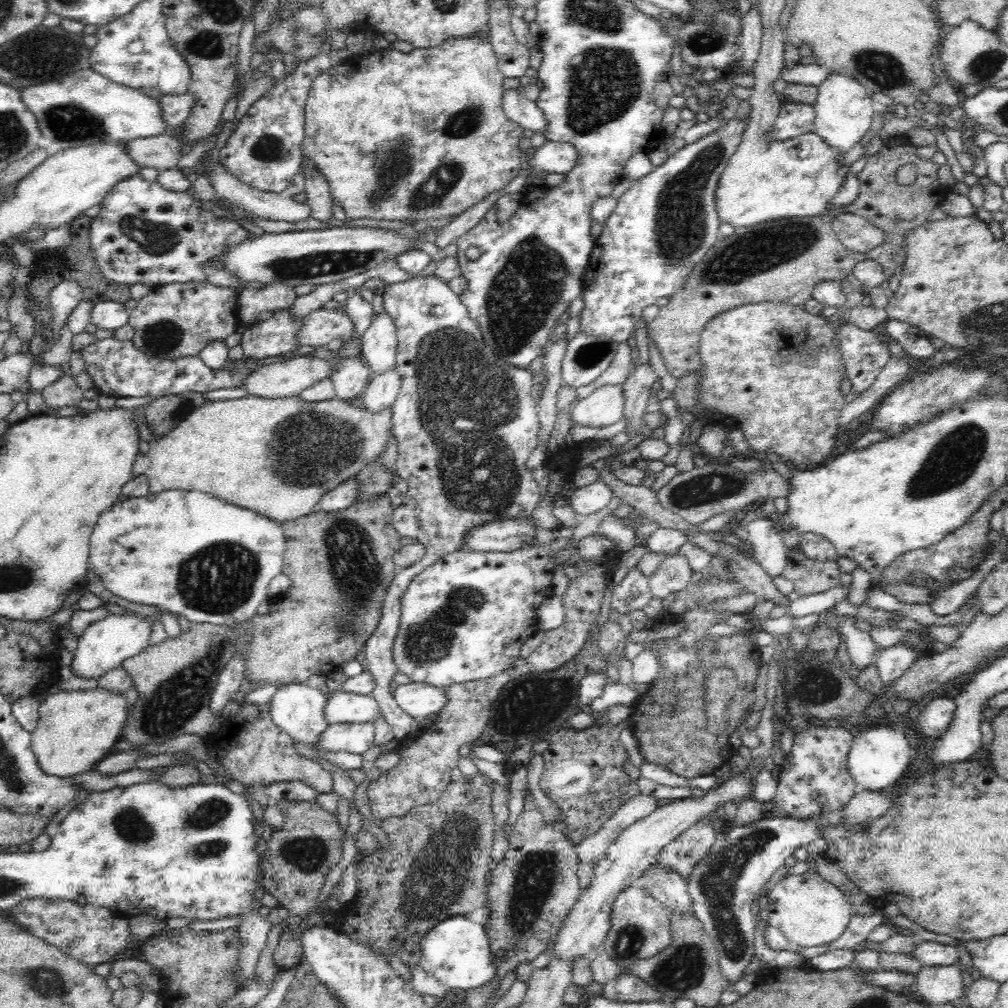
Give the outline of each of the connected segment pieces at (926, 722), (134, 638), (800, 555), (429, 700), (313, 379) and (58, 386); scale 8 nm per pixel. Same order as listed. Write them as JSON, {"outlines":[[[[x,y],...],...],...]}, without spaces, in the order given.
{"outlines":[[[[950,697],[932,699],[919,714],[920,728],[928,738],[938,740],[948,730],[954,713],[955,702]]],[[[128,612],[127,615],[112,615],[94,622],[83,632],[83,636],[77,639],[76,650],[73,652],[73,659],[69,667],[74,675],[83,678],[95,678],[98,680],[104,673],[110,672],[121,666],[122,661],[136,656],[149,645],[149,636],[152,630],[154,619],[142,617]]],[[[797,546],[788,549],[787,563],[781,575],[794,583],[795,591],[801,597],[838,586],[840,570],[836,561],[808,558]]],[[[428,683],[400,684],[392,696],[404,714],[417,720],[438,712],[446,704],[444,691]]],[[[300,356],[284,362],[263,365],[255,372],[248,374],[247,378],[236,388],[247,393],[247,397],[264,398],[265,400],[280,400],[299,396],[306,388],[310,388],[319,382],[329,378],[328,374],[333,372],[333,362],[318,360],[312,356]]],[[[60,375],[58,381],[46,386],[41,394],[50,409],[78,408],[84,400],[82,388],[72,375]]]]}

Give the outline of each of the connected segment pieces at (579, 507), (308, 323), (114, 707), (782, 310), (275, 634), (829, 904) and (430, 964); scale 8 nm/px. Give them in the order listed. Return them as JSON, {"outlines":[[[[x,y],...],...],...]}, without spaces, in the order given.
{"outlines":[[[[595,481],[590,485],[576,488],[568,499],[572,510],[581,520],[589,514],[602,510],[604,506],[608,506],[612,497],[610,487],[602,481]]],[[[345,308],[314,310],[314,313],[302,318],[302,322],[297,335],[298,348],[324,348],[337,339],[342,339],[344,346],[355,334],[355,324]]],[[[94,689],[82,691],[64,691],[49,694],[38,704],[38,722],[30,731],[30,749],[36,757],[38,767],[48,776],[66,778],[92,770],[101,760],[112,754],[115,745],[122,739],[122,728],[130,714],[124,695],[108,690]]],[[[759,301],[759,302],[758,302],[758,304],[742,304],[742,306],[736,306],[736,308],[732,308],[732,310],[726,310],[726,312],[720,312],[720,315],[717,315],[717,316],[716,316],[716,317],[715,317],[715,318],[714,318],[714,319],[713,319],[713,320],[710,320],[710,321],[708,321],[708,322],[707,322],[707,324],[706,324],[706,327],[705,327],[705,328],[704,328],[704,329],[703,329],[703,330],[702,330],[702,333],[701,333],[701,334],[700,334],[700,337],[699,337],[699,356],[700,356],[700,359],[701,359],[701,364],[702,364],[702,367],[701,367],[701,374],[700,374],[700,378],[699,378],[699,382],[698,382],[698,385],[699,385],[699,396],[698,396],[698,397],[697,397],[697,402],[696,402],[696,403],[695,403],[695,408],[694,408],[694,409],[691,409],[691,410],[690,410],[690,411],[688,411],[688,409],[682,409],[682,410],[683,410],[683,411],[687,411],[687,412],[688,412],[688,413],[690,413],[690,414],[692,414],[692,415],[693,415],[693,417],[694,417],[694,418],[695,418],[695,419],[696,419],[696,420],[700,420],[700,418],[703,418],[703,422],[705,422],[705,424],[707,424],[707,423],[709,423],[709,424],[712,424],[712,425],[715,425],[715,426],[719,426],[719,427],[722,427],[722,428],[728,428],[728,432],[732,432],[732,431],[734,431],[734,430],[740,430],[740,431],[741,431],[741,432],[742,432],[742,434],[743,434],[743,440],[744,440],[744,441],[746,441],[746,443],[747,443],[747,444],[748,444],[748,448],[750,448],[750,450],[752,450],[752,452],[754,452],[754,453],[755,453],[755,454],[759,454],[759,453],[765,453],[765,454],[767,454],[767,455],[768,455],[768,456],[769,456],[769,453],[771,453],[771,455],[772,455],[772,456],[773,456],[773,455],[774,455],[774,456],[775,456],[775,457],[776,457],[776,463],[777,463],[777,465],[779,465],[779,466],[780,466],[780,467],[781,467],[781,468],[783,468],[783,467],[785,467],[785,463],[784,463],[784,461],[788,461],[788,463],[792,463],[792,465],[794,465],[794,466],[798,466],[798,465],[805,465],[805,466],[806,466],[806,467],[807,467],[807,468],[811,468],[811,466],[812,466],[812,465],[813,465],[813,464],[817,464],[817,465],[819,465],[819,466],[820,466],[820,465],[822,465],[822,463],[824,463],[824,460],[826,460],[826,459],[828,459],[828,458],[829,458],[829,457],[830,457],[830,456],[831,456],[831,453],[832,453],[832,452],[833,452],[833,449],[834,449],[834,448],[835,448],[835,447],[836,447],[836,445],[837,445],[837,444],[838,444],[838,442],[839,442],[839,441],[840,441],[840,437],[841,437],[841,436],[840,436],[840,433],[841,433],[841,432],[842,432],[842,431],[843,431],[843,429],[842,429],[842,428],[840,428],[840,426],[839,426],[839,424],[838,424],[838,421],[837,421],[837,416],[838,416],[838,415],[839,415],[839,414],[840,414],[840,411],[842,411],[842,410],[843,410],[843,409],[844,409],[844,406],[845,406],[845,397],[844,397],[844,396],[842,396],[842,392],[840,392],[840,389],[841,389],[841,386],[842,386],[842,381],[843,381],[843,379],[844,379],[844,378],[845,378],[845,363],[844,363],[844,357],[842,357],[842,352],[841,352],[841,350],[842,350],[842,349],[840,349],[840,332],[842,332],[842,328],[844,328],[844,326],[848,326],[848,323],[849,323],[849,319],[848,319],[848,318],[846,318],[846,317],[844,317],[844,318],[840,318],[840,319],[839,319],[839,324],[835,324],[835,322],[833,322],[833,321],[828,321],[828,320],[827,320],[827,319],[828,319],[828,318],[825,318],[825,317],[823,317],[823,316],[821,316],[821,315],[812,315],[812,313],[810,313],[810,312],[808,312],[808,311],[807,311],[807,310],[806,310],[806,309],[805,309],[805,308],[804,308],[804,307],[802,307],[802,306],[796,306],[796,305],[795,305],[795,304],[790,304],[790,303],[789,303],[789,302],[776,302],[776,301]]],[[[391,493],[376,494],[368,500],[355,502],[351,507],[338,510],[338,512],[312,512],[306,516],[280,523],[280,529],[286,537],[284,567],[282,567],[281,573],[285,574],[292,581],[292,584],[285,594],[278,595],[273,600],[268,601],[274,604],[274,607],[271,606],[266,614],[256,614],[254,617],[230,627],[236,633],[236,644],[234,644],[232,657],[238,655],[244,659],[244,679],[248,679],[251,686],[260,688],[264,685],[280,686],[286,682],[305,683],[312,674],[328,675],[330,672],[342,670],[344,664],[356,660],[357,655],[364,650],[368,638],[376,630],[386,591],[397,571],[392,558],[402,546],[400,544],[401,536],[396,532],[392,522],[393,506],[390,499]]],[[[814,870],[798,876],[785,876],[769,891],[767,897],[767,922],[783,933],[791,947],[812,948],[833,942],[844,933],[852,915],[849,898],[838,887],[829,884]]],[[[464,915],[450,916],[438,922],[422,938],[419,965],[447,990],[478,988],[494,978],[494,965],[490,957],[488,938],[484,925],[470,921]]]]}

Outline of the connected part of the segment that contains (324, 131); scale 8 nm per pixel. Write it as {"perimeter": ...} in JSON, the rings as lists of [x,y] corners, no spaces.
{"perimeter":[[[474,32],[468,36],[446,38],[442,44],[432,48],[414,48],[404,53],[390,47],[375,49],[371,53],[350,56],[342,64],[330,66],[326,72],[318,74],[310,87],[305,104],[305,135],[301,144],[302,160],[310,161],[314,169],[324,176],[330,190],[330,197],[352,220],[371,218],[374,220],[409,220],[410,227],[426,227],[427,220],[449,218],[450,220],[466,212],[467,208],[484,200],[489,194],[504,189],[504,186],[522,174],[520,157],[520,137],[523,129],[510,121],[502,110],[502,80],[505,76],[498,69],[498,59],[494,52],[489,32]]]}

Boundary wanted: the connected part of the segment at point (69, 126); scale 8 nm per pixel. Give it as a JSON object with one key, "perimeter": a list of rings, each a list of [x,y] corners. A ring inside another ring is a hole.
{"perimeter":[[[92,68],[70,73],[54,82],[24,86],[18,89],[18,95],[36,118],[41,132],[38,146],[46,149],[48,156],[82,145],[122,143],[158,136],[166,129],[158,99],[116,84]]]}

